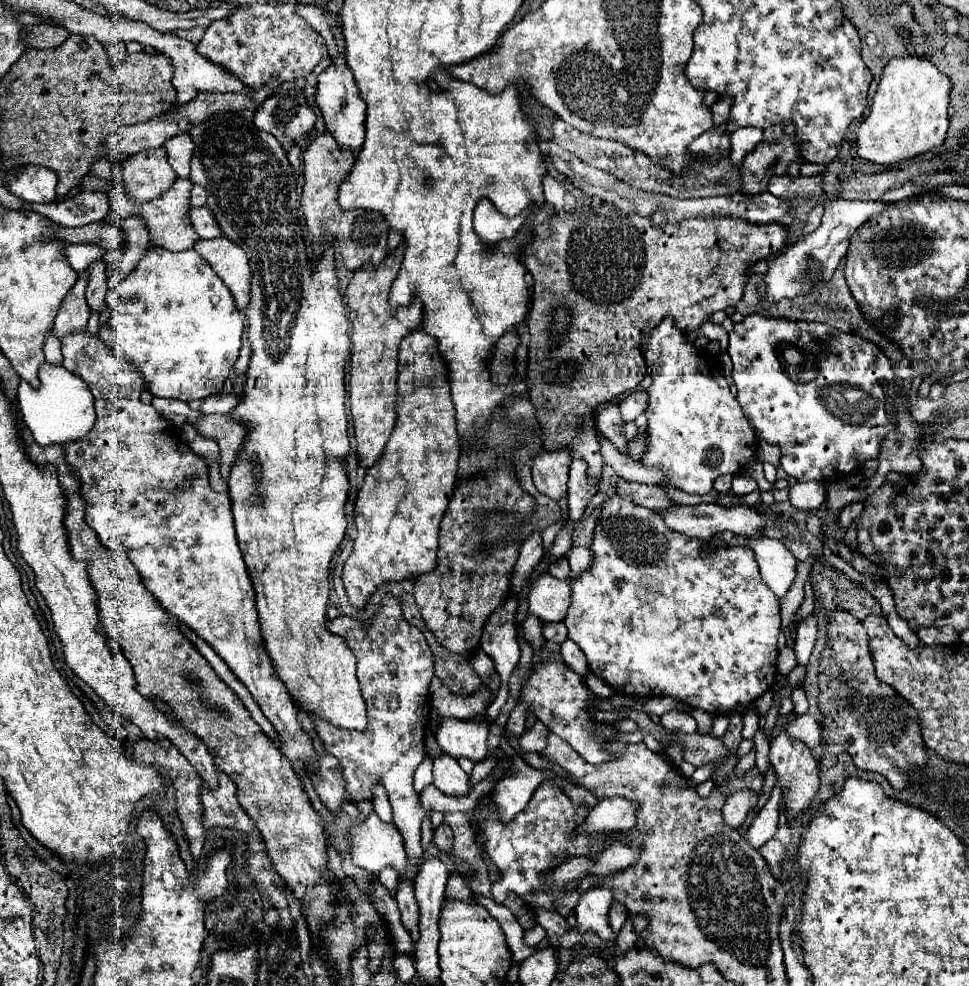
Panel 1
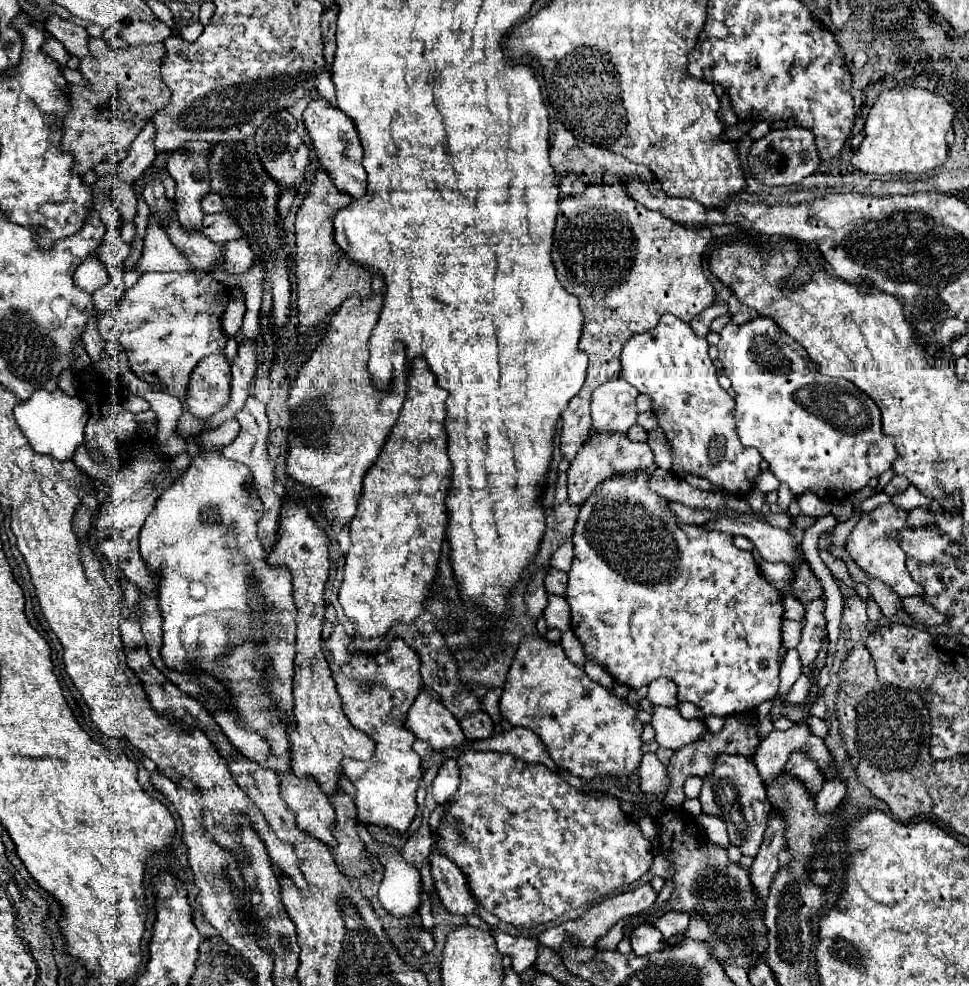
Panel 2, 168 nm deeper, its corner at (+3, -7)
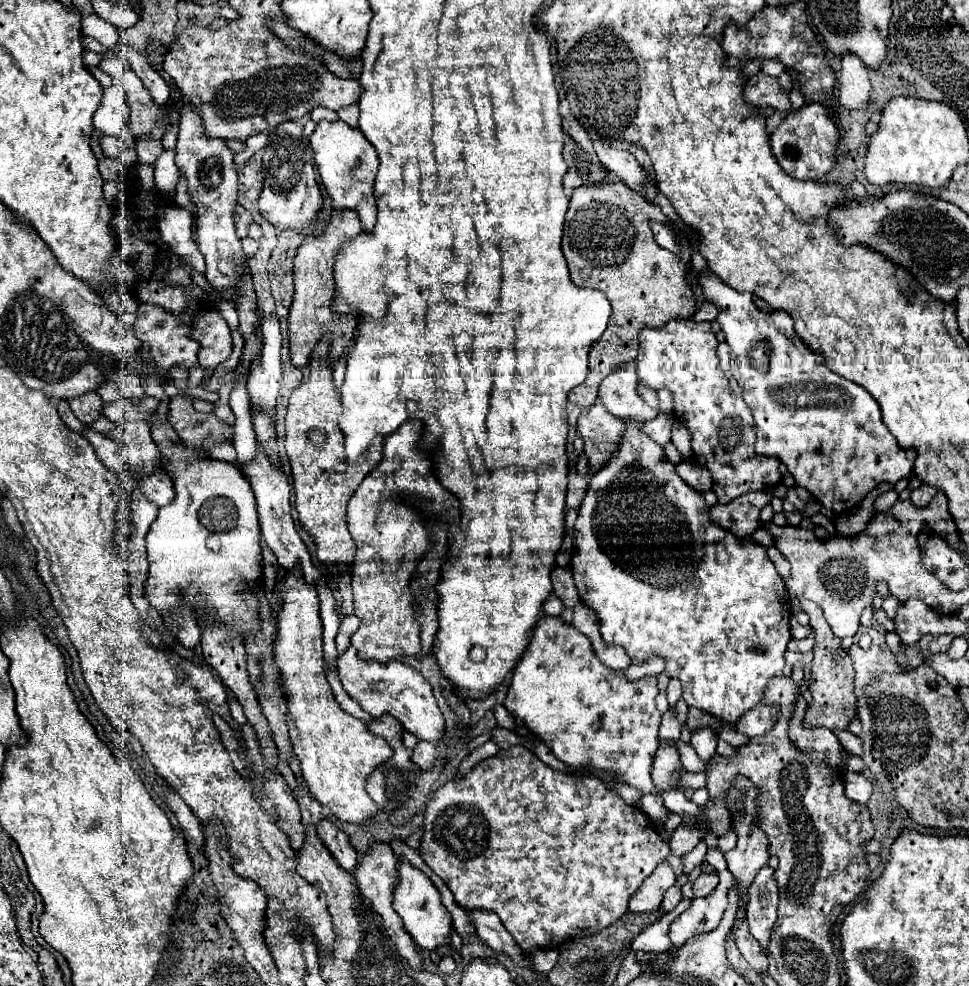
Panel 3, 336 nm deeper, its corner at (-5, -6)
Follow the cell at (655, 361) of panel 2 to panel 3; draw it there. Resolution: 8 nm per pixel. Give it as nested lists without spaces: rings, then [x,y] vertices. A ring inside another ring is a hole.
[[[676,318],[662,328],[644,328],[640,332],[636,372],[650,388],[672,390],[674,418],[684,422],[692,434],[692,457],[711,473],[718,502],[728,504],[728,500],[744,492],[774,488],[782,476],[778,470],[780,460],[760,456],[752,450],[756,442],[754,418],[746,402],[732,392],[726,374],[720,370],[716,346],[718,340],[708,322]]]

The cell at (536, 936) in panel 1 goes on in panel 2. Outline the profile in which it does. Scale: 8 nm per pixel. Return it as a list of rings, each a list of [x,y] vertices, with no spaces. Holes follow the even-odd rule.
[[[646,883],[646,885],[638,887],[638,889],[632,889],[632,891],[628,891],[628,893],[620,893],[620,895],[614,895],[614,897],[608,897],[608,899],[604,899],[602,903],[592,905],[592,907],[588,909],[588,913],[584,913],[584,915],[578,917],[576,921],[568,921],[568,923],[564,923],[564,925],[560,925],[560,927],[542,931],[542,933],[538,935],[538,941],[540,941],[542,945],[546,945],[546,947],[558,951],[558,947],[564,943],[564,937],[570,937],[570,935],[572,935],[572,937],[576,937],[576,941],[578,941],[580,945],[594,947],[594,943],[596,943],[600,937],[604,937],[618,921],[642,913],[644,909],[648,909],[648,907],[654,903],[654,899],[656,899],[656,893],[654,893],[652,887]]]

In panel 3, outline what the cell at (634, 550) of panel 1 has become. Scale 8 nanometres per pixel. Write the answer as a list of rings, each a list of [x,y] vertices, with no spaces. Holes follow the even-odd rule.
[[[628,424],[628,432],[624,432],[624,440],[620,442],[616,456],[612,456],[612,460],[608,460],[608,464],[604,464],[604,468],[600,468],[600,472],[592,472],[592,476],[590,476],[586,494],[580,504],[578,518],[576,518],[572,532],[570,532],[572,544],[574,544],[570,568],[572,568],[574,584],[578,588],[582,604],[590,606],[600,620],[600,632],[602,632],[602,638],[606,644],[624,646],[628,656],[632,658],[632,662],[644,662],[652,654],[664,656],[666,658],[666,674],[670,678],[682,680],[682,688],[684,688],[682,696],[688,706],[696,706],[696,708],[700,708],[700,710],[704,710],[728,724],[734,724],[744,712],[748,712],[750,708],[754,708],[762,700],[770,678],[782,676],[786,644],[792,638],[790,626],[788,626],[792,612],[790,612],[790,598],[788,598],[784,580],[776,572],[774,564],[768,560],[766,548],[756,544],[752,538],[738,540],[732,532],[720,528],[718,524],[712,524],[712,520],[708,516],[708,508],[710,506],[706,504],[704,496],[700,492],[692,490],[678,476],[676,466],[666,460],[662,446],[658,446],[654,440],[650,440],[650,436],[642,430],[642,424]],[[756,646],[764,646],[764,654],[756,652]]]

